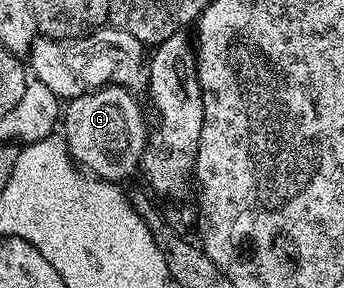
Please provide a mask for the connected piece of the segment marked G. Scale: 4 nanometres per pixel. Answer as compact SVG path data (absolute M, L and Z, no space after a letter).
M102 86L88 94L82 94L70 99L61 114L61 134L67 143L67 153L71 155L72 162L80 170L105 182L122 183L131 173L140 169L143 161L143 150L149 141L149 129L143 119L143 110L134 93L126 90L124 86Z

